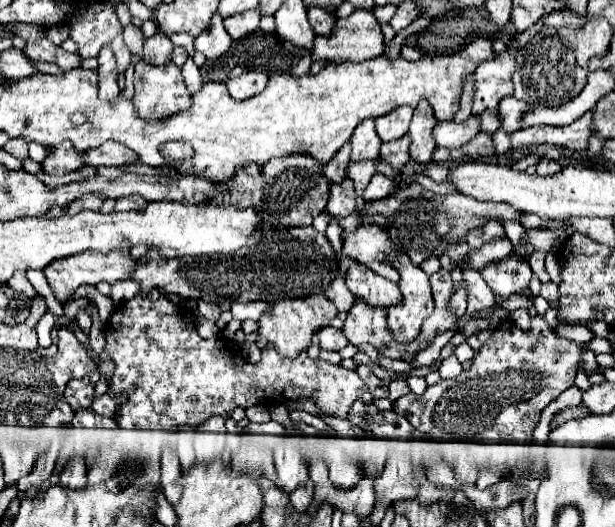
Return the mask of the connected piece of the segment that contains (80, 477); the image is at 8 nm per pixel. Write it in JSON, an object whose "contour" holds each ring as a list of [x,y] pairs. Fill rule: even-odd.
{"contour":[[[74,458],[66,464],[66,468],[60,474],[60,484],[64,488],[72,488],[72,490],[80,490],[86,486],[86,462],[82,458]]]}

